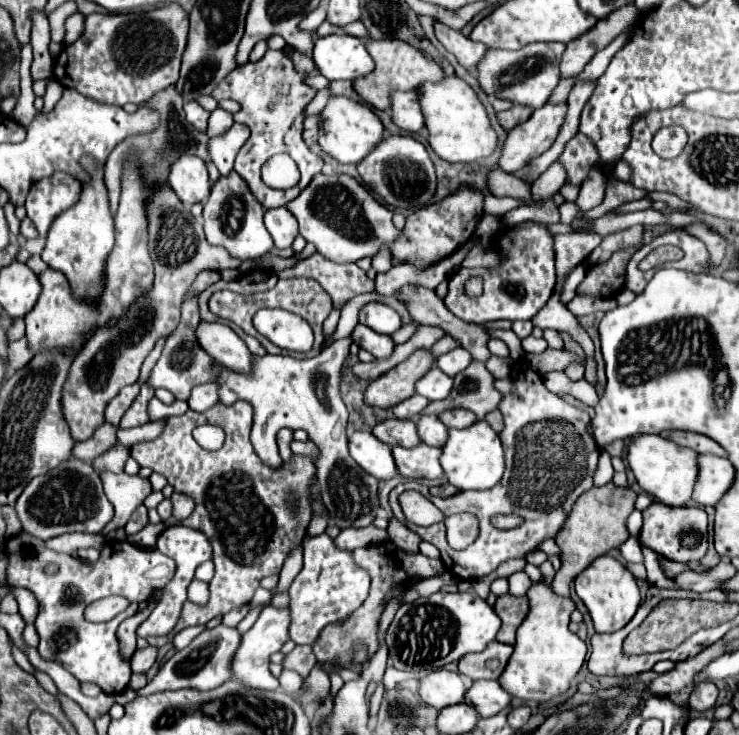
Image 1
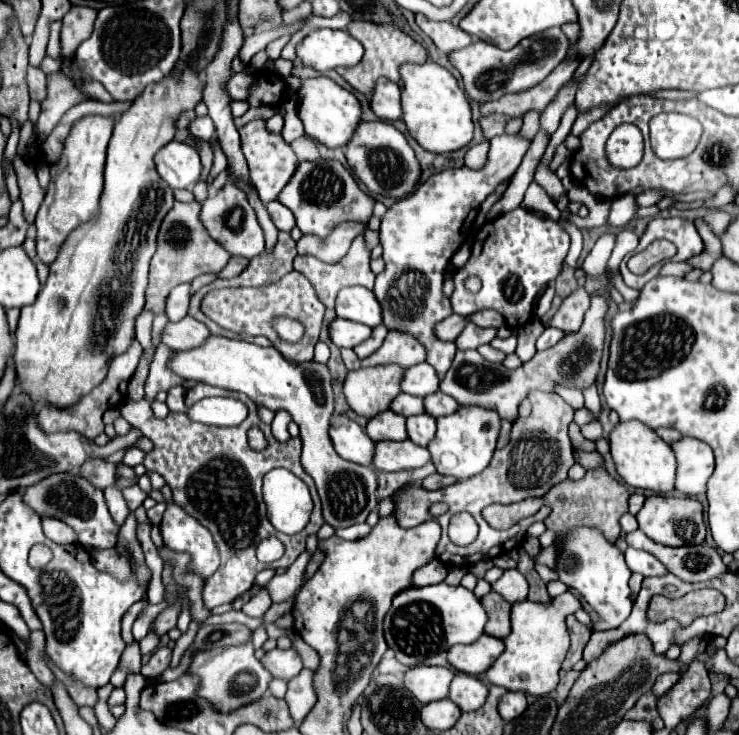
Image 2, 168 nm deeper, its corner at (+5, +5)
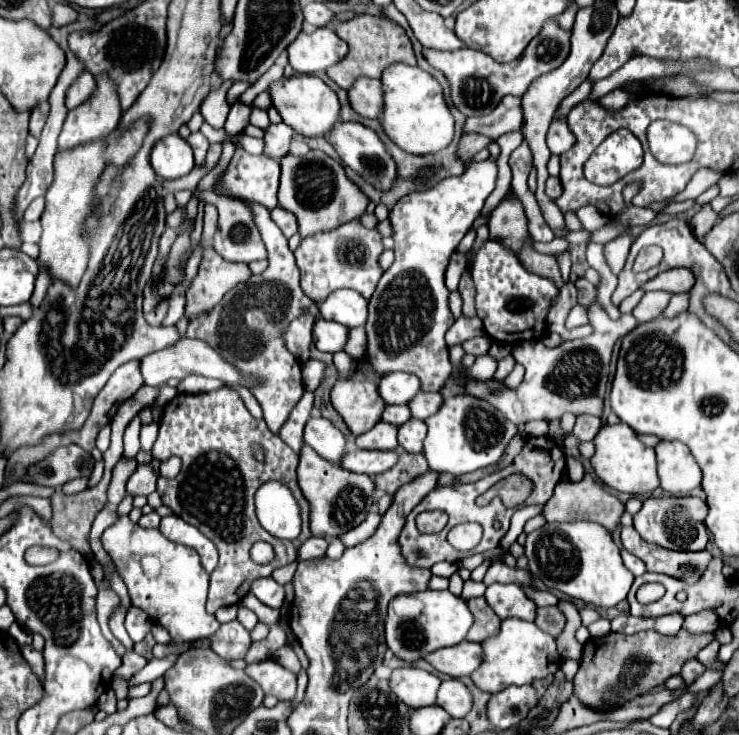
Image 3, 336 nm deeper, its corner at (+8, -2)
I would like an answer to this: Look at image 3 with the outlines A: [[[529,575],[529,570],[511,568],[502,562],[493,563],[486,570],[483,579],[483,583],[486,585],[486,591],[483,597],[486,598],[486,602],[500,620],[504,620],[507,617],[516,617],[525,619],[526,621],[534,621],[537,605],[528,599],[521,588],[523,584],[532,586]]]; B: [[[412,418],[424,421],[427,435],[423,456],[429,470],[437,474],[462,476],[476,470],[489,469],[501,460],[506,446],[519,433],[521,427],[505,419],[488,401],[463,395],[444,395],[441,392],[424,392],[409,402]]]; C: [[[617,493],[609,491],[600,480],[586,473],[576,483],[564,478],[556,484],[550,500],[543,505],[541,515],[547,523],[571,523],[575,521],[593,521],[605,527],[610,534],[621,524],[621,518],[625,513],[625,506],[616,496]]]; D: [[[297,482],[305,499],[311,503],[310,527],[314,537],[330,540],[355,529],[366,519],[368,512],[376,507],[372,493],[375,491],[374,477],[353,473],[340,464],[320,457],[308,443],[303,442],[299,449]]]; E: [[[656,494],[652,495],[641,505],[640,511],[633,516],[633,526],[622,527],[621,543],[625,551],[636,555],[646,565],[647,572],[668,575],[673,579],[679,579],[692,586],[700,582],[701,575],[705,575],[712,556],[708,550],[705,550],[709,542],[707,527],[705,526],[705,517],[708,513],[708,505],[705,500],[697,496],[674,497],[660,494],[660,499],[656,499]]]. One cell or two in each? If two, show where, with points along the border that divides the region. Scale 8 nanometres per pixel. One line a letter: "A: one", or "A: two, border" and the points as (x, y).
A: two, border (520, 586), (517, 583), (507, 582), (492, 583), (486, 588)
B: two, border (446, 396), (439, 408), (424, 421)
C: one
D: one
E: two, border (633, 526), (645, 540), (664, 548), (690, 551), (704, 550)

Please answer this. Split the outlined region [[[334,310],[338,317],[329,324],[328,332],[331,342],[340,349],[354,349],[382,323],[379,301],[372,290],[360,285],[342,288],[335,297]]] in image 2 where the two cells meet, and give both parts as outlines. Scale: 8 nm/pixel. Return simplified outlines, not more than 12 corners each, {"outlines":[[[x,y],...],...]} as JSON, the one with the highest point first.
{"outlines":[[[342,288],[336,316],[375,329],[381,305],[372,290]],[[335,318],[328,326],[335,346],[354,349],[371,336],[360,322]]]}

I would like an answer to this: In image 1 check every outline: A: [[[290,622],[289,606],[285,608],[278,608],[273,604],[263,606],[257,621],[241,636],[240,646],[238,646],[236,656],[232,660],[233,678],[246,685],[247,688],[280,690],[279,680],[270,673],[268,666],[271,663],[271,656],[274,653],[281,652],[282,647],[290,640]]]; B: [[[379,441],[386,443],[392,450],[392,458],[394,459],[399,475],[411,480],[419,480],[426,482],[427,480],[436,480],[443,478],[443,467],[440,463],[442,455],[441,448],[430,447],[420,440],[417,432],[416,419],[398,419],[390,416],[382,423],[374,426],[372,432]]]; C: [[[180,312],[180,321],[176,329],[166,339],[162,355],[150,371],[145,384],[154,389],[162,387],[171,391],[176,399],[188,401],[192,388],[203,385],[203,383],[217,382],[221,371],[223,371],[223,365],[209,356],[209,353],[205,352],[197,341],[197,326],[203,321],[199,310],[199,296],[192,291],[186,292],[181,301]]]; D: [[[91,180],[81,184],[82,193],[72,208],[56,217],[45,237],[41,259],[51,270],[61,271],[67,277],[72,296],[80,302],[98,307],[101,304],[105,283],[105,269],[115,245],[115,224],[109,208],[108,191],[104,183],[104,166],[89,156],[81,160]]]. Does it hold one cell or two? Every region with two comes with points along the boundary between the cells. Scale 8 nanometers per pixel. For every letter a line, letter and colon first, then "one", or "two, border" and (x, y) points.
A: one
B: two, border (420, 441), (415, 446), (395, 445), (391, 448)
C: one
D: one

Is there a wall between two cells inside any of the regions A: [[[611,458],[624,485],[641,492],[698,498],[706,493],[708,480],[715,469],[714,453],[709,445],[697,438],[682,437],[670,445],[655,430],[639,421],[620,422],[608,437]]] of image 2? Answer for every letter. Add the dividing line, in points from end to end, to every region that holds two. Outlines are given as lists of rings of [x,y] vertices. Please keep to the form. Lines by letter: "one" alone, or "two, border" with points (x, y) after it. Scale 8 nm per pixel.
A: two, border (670, 445), (676, 464), (674, 477), (675, 493)

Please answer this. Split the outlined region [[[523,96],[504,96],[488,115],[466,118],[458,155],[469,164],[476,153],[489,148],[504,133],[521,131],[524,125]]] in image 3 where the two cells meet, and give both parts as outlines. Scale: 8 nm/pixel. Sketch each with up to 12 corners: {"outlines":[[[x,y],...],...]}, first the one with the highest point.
{"outlines":[[[504,96],[488,115],[466,118],[464,134],[521,131],[523,96]],[[464,134],[458,155],[467,164],[493,142],[487,135]]]}

